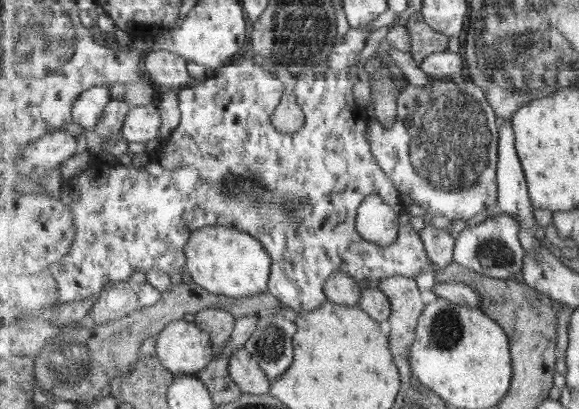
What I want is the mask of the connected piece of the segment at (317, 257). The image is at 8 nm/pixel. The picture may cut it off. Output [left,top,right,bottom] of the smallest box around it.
[52,57,434,312]

